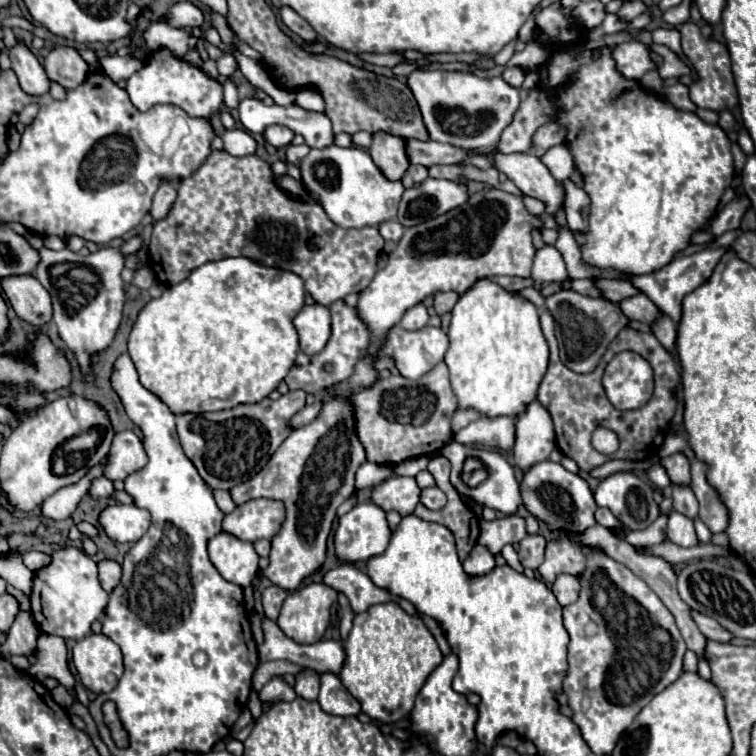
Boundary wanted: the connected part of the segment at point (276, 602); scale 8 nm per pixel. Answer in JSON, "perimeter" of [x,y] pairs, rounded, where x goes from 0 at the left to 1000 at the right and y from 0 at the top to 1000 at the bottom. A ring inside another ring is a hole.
{"perimeter":[[[357,774],[354,779],[349,779],[349,784],[347,784],[347,800],[349,800],[349,811],[352,811],[354,819],[360,819],[360,821],[368,819],[378,787],[381,784],[373,776],[368,776],[368,774]]]}

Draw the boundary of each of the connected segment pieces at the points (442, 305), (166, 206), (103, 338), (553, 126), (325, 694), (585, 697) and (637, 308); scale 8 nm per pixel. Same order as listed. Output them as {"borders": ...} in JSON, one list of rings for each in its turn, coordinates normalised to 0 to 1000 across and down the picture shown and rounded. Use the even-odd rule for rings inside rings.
{"borders":[[[[593,385],[593,388],[579,388],[577,393],[574,393],[574,409],[577,409],[577,414],[585,419],[585,417],[590,417],[590,414],[595,414],[598,411],[598,406],[601,406],[601,401],[606,398],[606,388],[601,388],[601,385]]],[[[214,239],[214,245],[209,247],[209,253],[204,255],[204,263],[201,263],[201,287],[209,292],[214,287],[220,287],[220,282],[225,279],[228,269],[233,266],[233,247],[228,239]]],[[[56,327],[50,335],[53,351],[48,353],[45,366],[69,390],[77,440],[87,459],[101,467],[101,478],[106,478],[106,483],[116,483],[116,472],[122,472],[122,467],[132,467],[132,462],[143,462],[159,433],[167,401],[167,385],[159,361],[164,356],[167,337],[159,332],[159,327],[135,327],[116,340],[108,340],[90,327],[82,332],[66,332]]],[[[733,157],[733,160],[725,160],[722,165],[717,165],[717,168],[706,176],[706,184],[704,184],[706,205],[714,208],[725,194],[738,192],[738,189],[746,189],[746,181],[749,181],[746,165],[741,165],[735,157]]],[[[431,890],[423,896],[421,930],[437,946],[450,946],[450,948],[468,946],[468,948],[474,948],[479,943],[476,930],[460,917],[460,911],[455,911],[450,896],[439,893],[439,890]]],[[[778,724],[770,726],[778,734],[778,753],[767,763],[770,784],[762,798],[746,803],[746,829],[754,837],[754,888],[746,901],[746,917],[759,940],[757,954],[767,962],[778,988],[788,999],[807,999],[820,970],[839,954],[847,938],[899,896],[907,853],[884,803],[852,769],[847,769],[847,763],[799,731]],[[788,755],[799,755],[815,779],[841,792],[857,811],[820,811],[817,824],[802,824],[783,798],[783,766]]],[[[844,388],[844,390],[836,390],[825,398],[817,401],[823,414],[831,419],[831,422],[839,422],[839,425],[849,425],[849,427],[862,427],[870,417],[873,417],[873,409],[852,390],[852,388]]]]}

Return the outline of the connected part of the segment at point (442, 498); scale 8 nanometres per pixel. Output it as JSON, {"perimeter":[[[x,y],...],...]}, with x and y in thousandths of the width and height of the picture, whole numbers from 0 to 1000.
{"perimeter":[[[569,644],[561,647],[556,655],[556,663],[566,671],[566,673],[585,673],[590,668],[590,655],[579,647],[579,644]]]}

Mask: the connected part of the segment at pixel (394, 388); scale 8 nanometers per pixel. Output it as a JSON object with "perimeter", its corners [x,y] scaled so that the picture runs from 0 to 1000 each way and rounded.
{"perimeter":[[[579,480],[550,504],[532,496],[497,501],[492,512],[463,522],[463,533],[471,552],[471,575],[481,589],[484,607],[492,612],[526,615],[542,604],[577,599],[601,581],[595,557],[606,536],[593,504],[590,480]]]}

